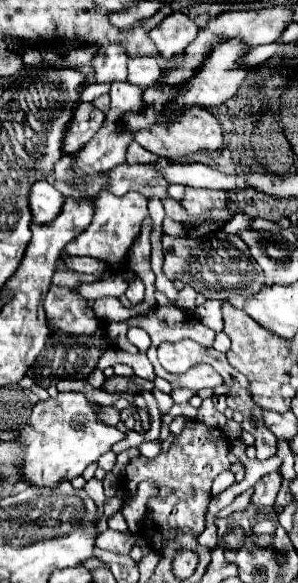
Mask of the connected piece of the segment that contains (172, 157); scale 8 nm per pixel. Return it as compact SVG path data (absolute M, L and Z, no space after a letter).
M186 109L186 113L182 113L180 119L176 119L174 123L162 123L154 129L144 129L140 135L136 135L136 141L156 153L158 157L164 157L172 163L182 163L188 155L198 153L198 151L220 151L224 147L224 133L222 127L216 119L216 115L208 109Z

